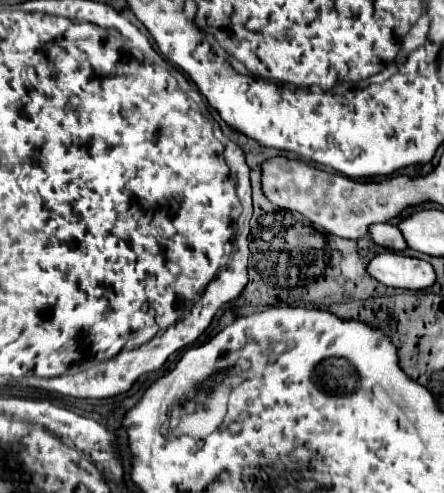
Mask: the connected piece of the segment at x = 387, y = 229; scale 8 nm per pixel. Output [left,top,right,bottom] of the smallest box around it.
[369,222,407,252]

